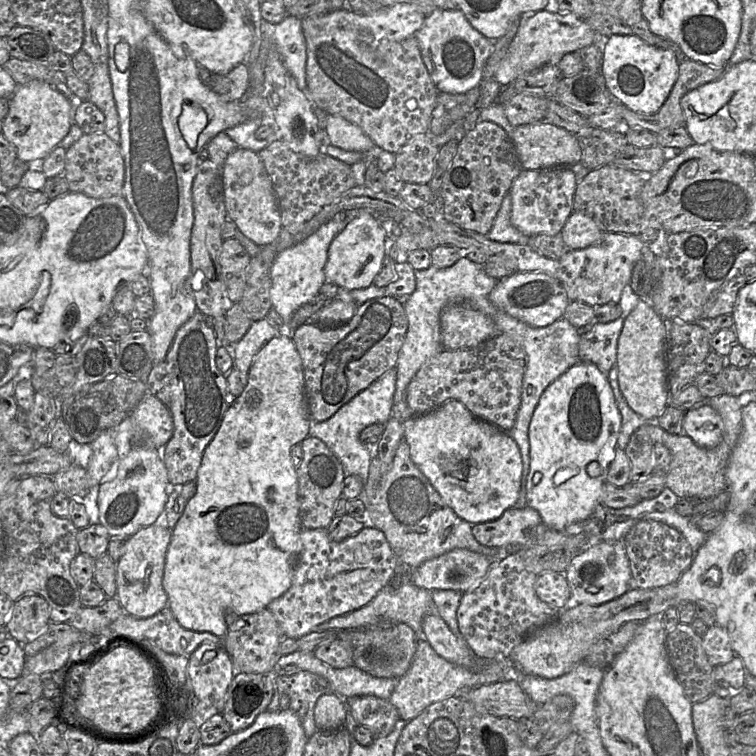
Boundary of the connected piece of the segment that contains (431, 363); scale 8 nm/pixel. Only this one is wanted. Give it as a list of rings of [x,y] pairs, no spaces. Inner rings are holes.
[[[498,334],[478,346],[444,350],[426,361],[407,387],[406,400],[416,415],[435,410],[450,400],[458,400],[477,418],[509,432],[521,405],[527,354],[517,338]]]

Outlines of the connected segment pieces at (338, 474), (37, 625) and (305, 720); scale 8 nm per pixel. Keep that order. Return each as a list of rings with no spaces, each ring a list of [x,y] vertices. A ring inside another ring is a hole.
[[[308,436],[301,445],[303,461],[296,468],[300,521],[303,528],[327,529],[334,518],[337,500],[342,496],[346,474],[340,460],[321,439]]]
[[[25,594],[13,603],[6,626],[12,638],[26,644],[41,634],[49,623],[47,601],[38,594]]]
[[[300,670],[291,676],[278,675],[275,686],[279,693],[289,696],[289,709],[299,717],[306,737],[312,737],[318,731],[314,721],[317,700],[334,693],[329,682],[320,675]]]

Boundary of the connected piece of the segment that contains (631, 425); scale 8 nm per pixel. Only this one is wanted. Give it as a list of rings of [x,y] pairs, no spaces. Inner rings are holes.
[[[616,365],[613,366],[609,372],[607,372],[607,377],[622,417],[617,447],[624,450],[627,447],[633,433],[644,424],[644,421],[630,408],[624,395],[622,394],[619,386],[618,369]]]

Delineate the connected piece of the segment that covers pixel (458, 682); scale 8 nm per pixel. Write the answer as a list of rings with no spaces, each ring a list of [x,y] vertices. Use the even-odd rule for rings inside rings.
[[[415,631],[414,633],[418,641],[412,664],[405,676],[398,680],[398,683],[389,698],[391,704],[393,704],[398,711],[399,719],[410,721],[421,714],[431,704],[453,697],[461,691],[473,689],[482,685],[506,682],[504,680],[504,663],[498,660],[481,661],[481,665],[477,665],[477,669],[468,669],[442,658],[435,652],[426,639],[421,639]]]

